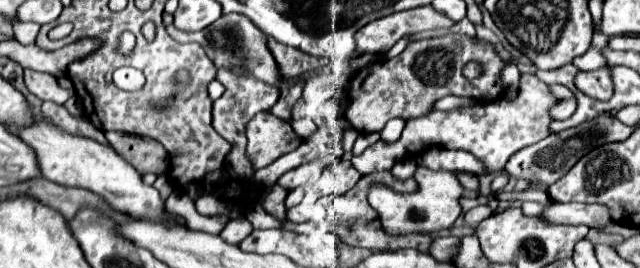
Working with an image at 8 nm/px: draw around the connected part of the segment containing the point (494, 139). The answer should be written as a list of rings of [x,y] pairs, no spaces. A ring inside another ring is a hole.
[[[524,73],[520,77],[520,87],[518,87],[518,97],[516,99],[498,99],[486,105],[472,105],[464,109],[454,109],[454,111],[432,111],[420,119],[408,121],[402,137],[396,143],[384,143],[378,141],[370,145],[362,155],[352,157],[352,165],[362,173],[372,173],[372,171],[382,171],[382,169],[392,169],[396,161],[406,159],[406,153],[420,153],[426,147],[444,147],[444,149],[460,149],[472,153],[488,173],[498,173],[504,169],[506,161],[510,155],[520,151],[522,147],[534,145],[548,137],[552,131],[548,125],[554,121],[550,117],[550,109],[560,103],[560,99],[534,75]],[[460,131],[476,131],[472,135],[462,135]]]

